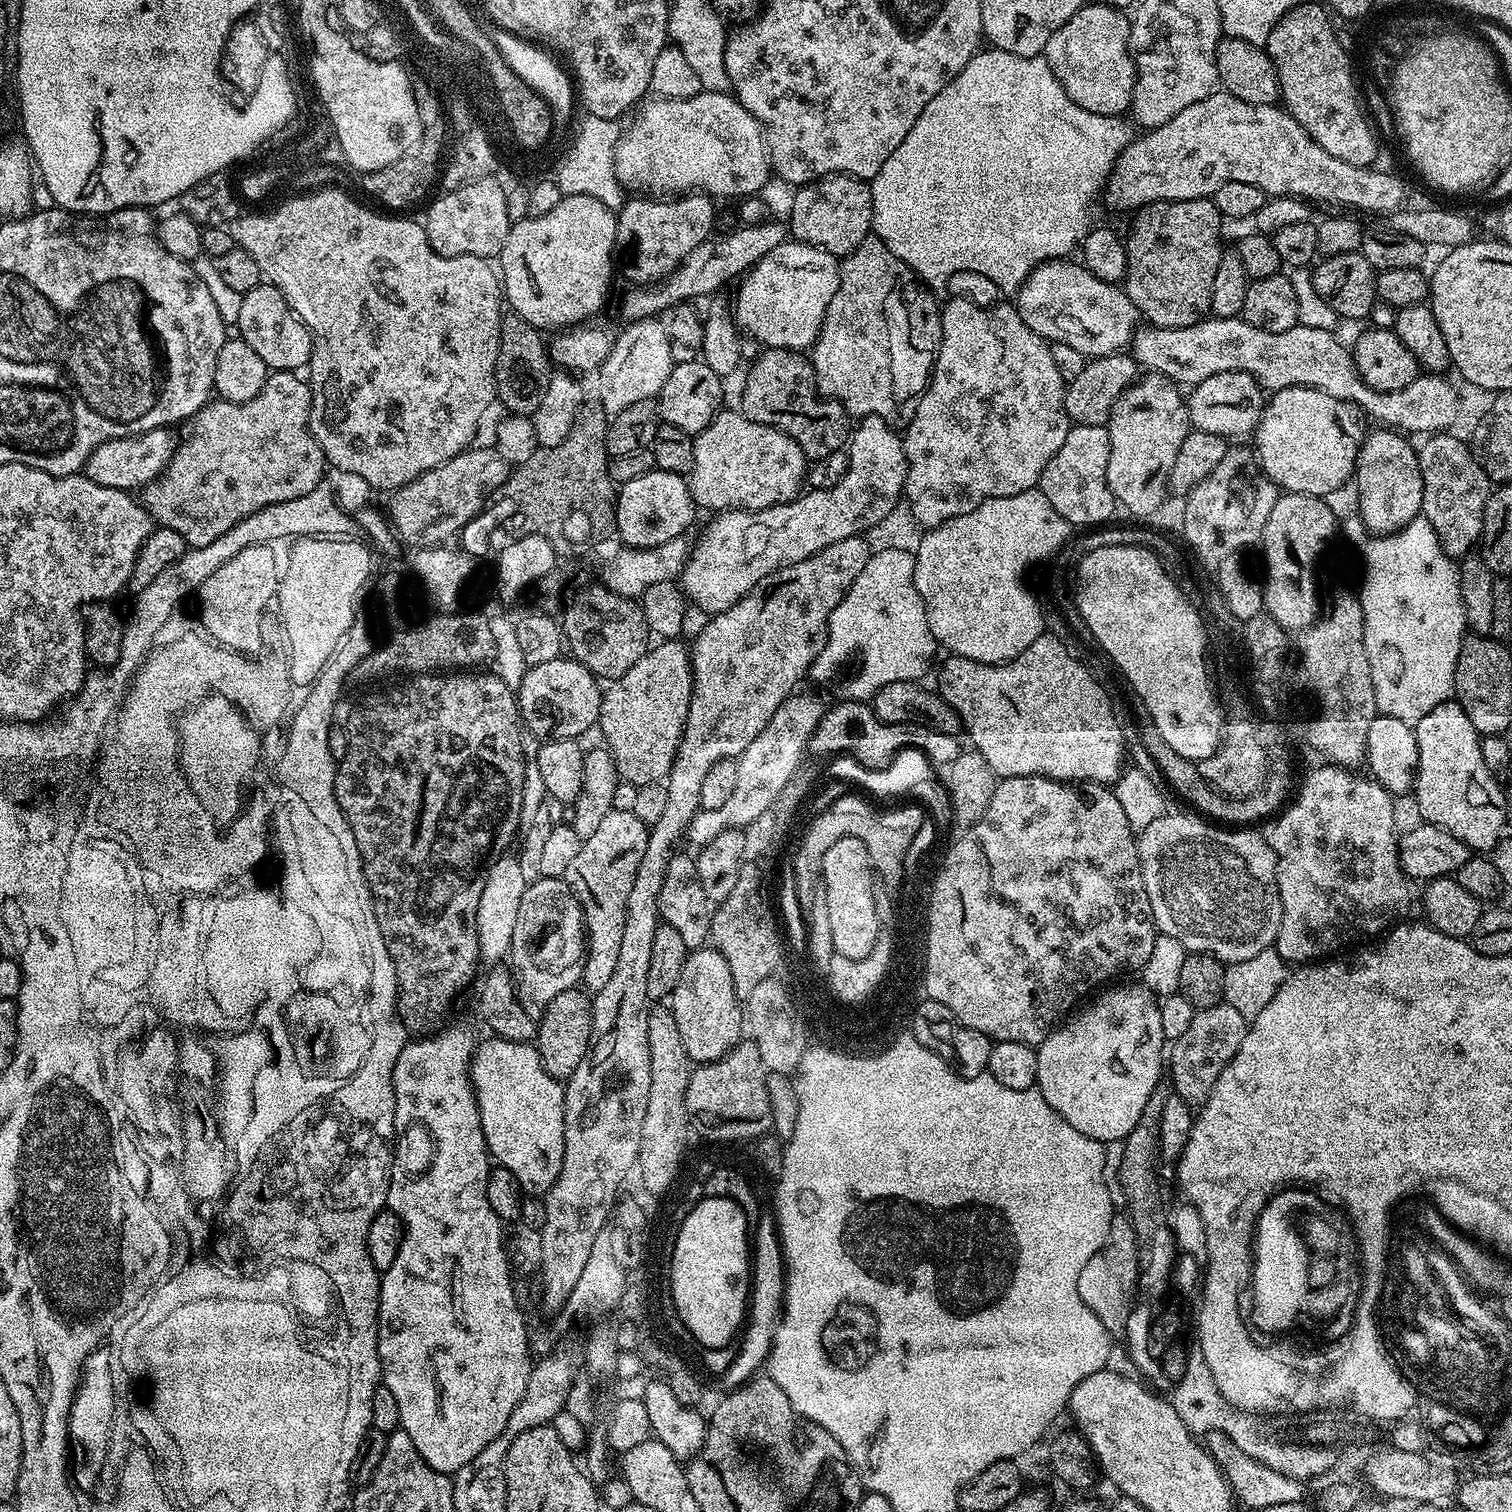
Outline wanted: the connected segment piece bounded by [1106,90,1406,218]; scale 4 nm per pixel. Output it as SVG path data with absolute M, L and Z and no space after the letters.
M1217 90L1204 101L1195 102L1160 128L1145 131L1133 139L1122 150L1116 166L1108 178L1106 197L1112 208L1132 208L1139 210L1156 200L1202 200L1215 197L1218 186L1226 182L1250 182L1258 186L1269 197L1299 196L1309 202L1320 204L1341 204L1341 209L1360 212L1373 212L1380 218L1387 218L1391 212L1405 207L1404 184L1388 172L1372 172L1371 167L1359 168L1334 158L1287 110L1276 104L1251 104L1234 98L1229 92Z

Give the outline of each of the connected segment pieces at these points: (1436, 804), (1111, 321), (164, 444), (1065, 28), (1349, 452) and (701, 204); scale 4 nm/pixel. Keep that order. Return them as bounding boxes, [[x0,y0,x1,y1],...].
[[1414,699,1508,853],[1016,258,1140,358],[83,427,178,490],[1042,2,1136,116],[1254,388,1362,498],[615,194,716,286]]

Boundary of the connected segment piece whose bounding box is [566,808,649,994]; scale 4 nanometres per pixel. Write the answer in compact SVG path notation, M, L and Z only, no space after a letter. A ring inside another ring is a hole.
M613 808L598 825L598 830L590 834L590 838L582 841L574 862L570 865L567 882L574 890L578 902L584 908L586 925L586 955L582 961L582 984L589 993L595 994L610 982L614 974L614 966L618 962L618 946L622 946L622 926L626 922L626 898L630 898L630 886L634 886L634 874L638 874L638 862L642 862L642 854L646 854L649 825L634 818L632 812Z

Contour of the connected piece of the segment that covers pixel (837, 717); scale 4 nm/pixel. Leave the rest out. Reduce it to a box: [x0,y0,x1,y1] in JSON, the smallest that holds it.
[808,698,906,768]

